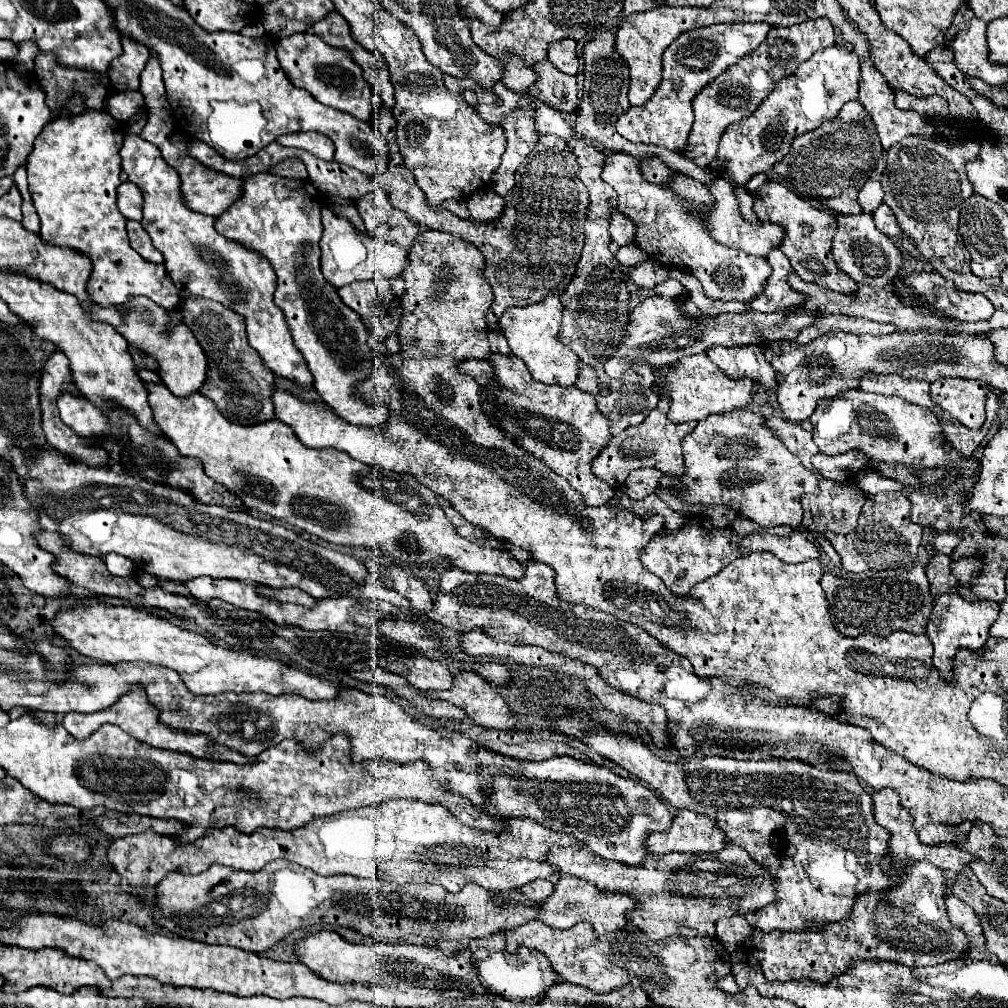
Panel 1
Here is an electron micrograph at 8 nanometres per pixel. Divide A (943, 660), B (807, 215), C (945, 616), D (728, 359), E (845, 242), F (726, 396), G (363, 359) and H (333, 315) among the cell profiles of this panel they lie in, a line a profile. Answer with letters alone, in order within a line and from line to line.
A C
B
D
E
F
G H

